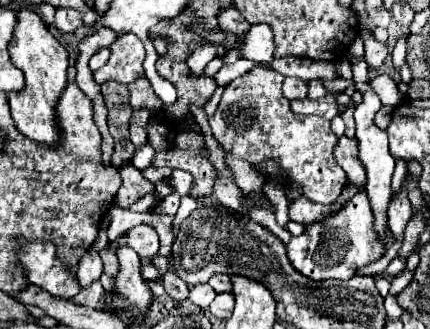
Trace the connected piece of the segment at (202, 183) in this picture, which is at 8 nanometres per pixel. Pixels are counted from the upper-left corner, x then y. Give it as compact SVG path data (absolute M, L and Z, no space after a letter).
M176 146L168 148L168 152L158 152L154 156L152 166L168 166L168 168L180 168L194 176L194 188L190 196L200 198L212 194L212 178L214 178L214 166L206 160L206 152L190 152L180 150Z

